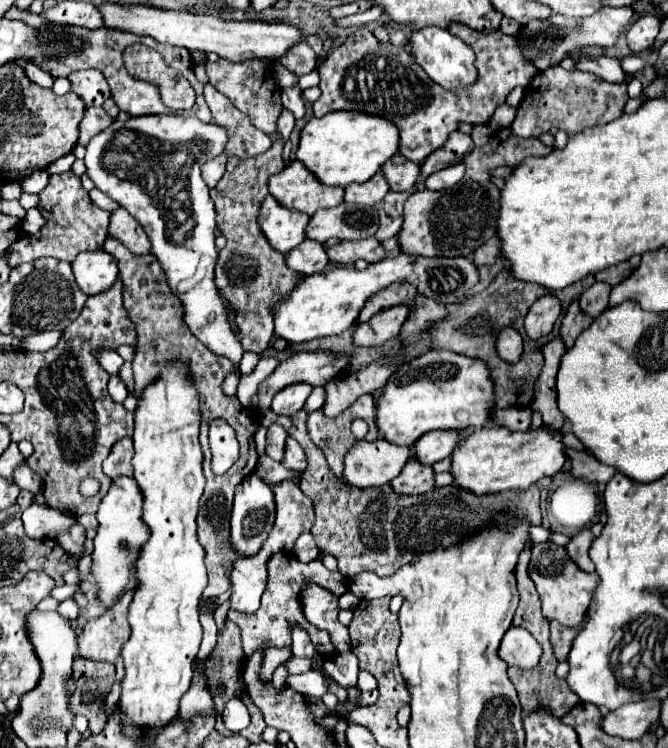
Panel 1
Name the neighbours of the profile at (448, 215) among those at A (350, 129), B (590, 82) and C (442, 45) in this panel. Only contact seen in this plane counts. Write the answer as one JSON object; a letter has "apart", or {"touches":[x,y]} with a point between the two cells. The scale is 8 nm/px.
{"A":"apart","B":{"touches":[520,135]},"C":"apart"}

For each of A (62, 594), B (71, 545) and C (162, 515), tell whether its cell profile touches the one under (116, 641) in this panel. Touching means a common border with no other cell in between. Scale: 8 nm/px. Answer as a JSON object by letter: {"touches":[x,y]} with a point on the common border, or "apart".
{"A":"apart","B":"apart","C":{"touches":[128,623]}}

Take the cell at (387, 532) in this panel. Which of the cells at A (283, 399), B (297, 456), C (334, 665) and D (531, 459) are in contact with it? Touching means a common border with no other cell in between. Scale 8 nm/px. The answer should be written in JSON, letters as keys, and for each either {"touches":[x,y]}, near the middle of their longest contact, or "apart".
{"A":{"touches":[296,411]},"B":{"touches":[303,451]},"C":"apart","D":{"touches":[492,492]}}

